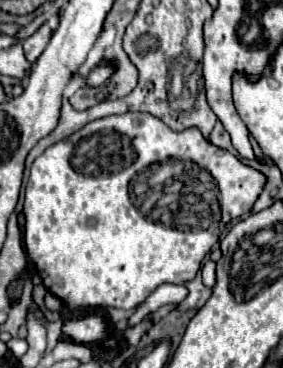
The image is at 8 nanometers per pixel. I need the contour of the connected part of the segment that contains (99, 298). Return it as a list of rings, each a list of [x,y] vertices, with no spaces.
[[[126,112],[122,116],[108,116],[102,120],[94,120],[86,124],[82,130],[74,132],[72,136],[52,144],[46,148],[32,164],[30,182],[26,186],[26,200],[24,200],[24,244],[28,258],[34,262],[44,286],[62,298],[70,308],[122,308],[132,310],[146,300],[146,296],[160,284],[186,284],[196,276],[202,266],[204,256],[210,252],[212,244],[218,242],[220,230],[228,224],[228,218],[240,218],[242,214],[250,212],[258,194],[264,188],[264,176],[250,166],[242,164],[234,154],[210,144],[202,134],[194,128],[174,132],[162,120],[146,112]]]

